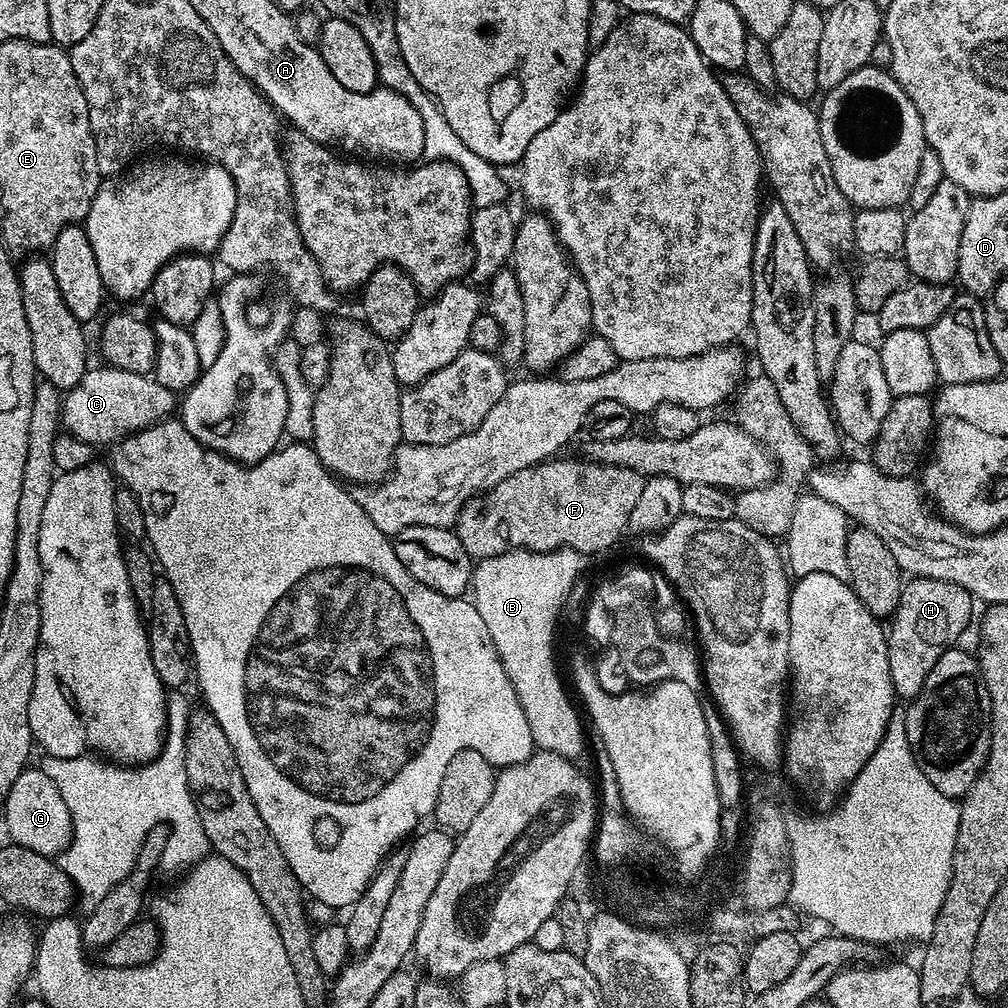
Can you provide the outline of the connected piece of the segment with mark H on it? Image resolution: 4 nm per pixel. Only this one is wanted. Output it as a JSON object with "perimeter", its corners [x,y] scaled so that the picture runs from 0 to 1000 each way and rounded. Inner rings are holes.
{"perimeter":[[[918,571],[902,574],[893,590],[889,607],[883,612],[880,624],[881,652],[883,653],[883,677],[894,695],[903,696],[919,681],[927,657],[935,653],[940,643],[960,623],[964,611],[966,592],[954,581],[938,575],[928,575]]]}

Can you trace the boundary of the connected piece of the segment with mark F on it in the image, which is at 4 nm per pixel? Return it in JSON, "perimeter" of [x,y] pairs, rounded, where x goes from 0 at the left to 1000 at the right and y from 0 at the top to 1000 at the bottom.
{"perimeter":[[[548,454],[539,460],[531,460],[525,464],[514,466],[494,482],[490,482],[485,488],[479,489],[478,494],[469,494],[460,501],[456,511],[452,513],[450,527],[452,533],[458,538],[458,543],[462,545],[462,550],[466,550],[469,557],[475,558],[482,554],[490,554],[494,550],[507,548],[509,544],[521,544],[523,548],[549,548],[552,544],[567,544],[570,548],[586,550],[586,548],[599,548],[602,544],[607,544],[615,536],[615,531],[623,528],[623,519],[625,518],[625,509],[629,507],[629,502],[633,498],[633,493],[637,490],[637,482],[640,473],[634,472],[629,466],[623,466],[621,462],[609,462],[608,460],[595,460],[592,456],[576,454],[576,456],[556,456],[557,454]]]}

